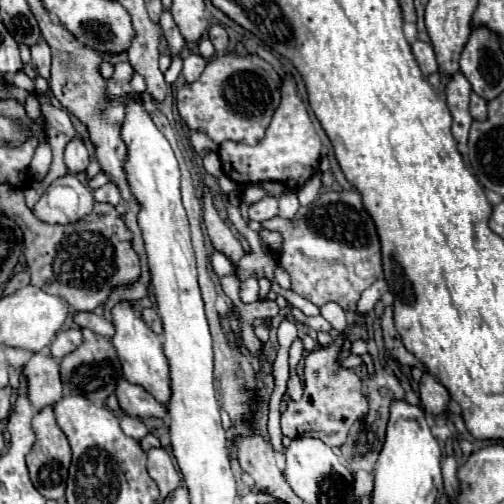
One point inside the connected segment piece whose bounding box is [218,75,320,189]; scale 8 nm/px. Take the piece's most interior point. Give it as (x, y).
(289, 153)

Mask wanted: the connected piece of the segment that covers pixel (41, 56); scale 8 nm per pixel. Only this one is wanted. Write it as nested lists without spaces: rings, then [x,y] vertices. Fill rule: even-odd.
[[[40,41],[36,45],[30,47],[32,51],[32,65],[36,69],[38,75],[42,75],[44,79],[50,79],[50,47],[46,41]]]

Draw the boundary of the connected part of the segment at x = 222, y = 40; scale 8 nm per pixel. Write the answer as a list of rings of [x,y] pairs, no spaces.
[[[212,25],[210,31],[208,31],[208,37],[210,37],[210,41],[212,41],[212,45],[216,47],[218,53],[228,47],[228,33],[222,25]]]

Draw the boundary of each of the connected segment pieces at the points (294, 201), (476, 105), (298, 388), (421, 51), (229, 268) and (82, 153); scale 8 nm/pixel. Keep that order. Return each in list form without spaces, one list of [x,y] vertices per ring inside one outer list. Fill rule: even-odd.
[[[288,193],[288,195],[282,195],[280,199],[280,209],[278,209],[278,217],[282,217],[282,219],[292,219],[294,215],[296,215],[296,211],[298,211],[298,197],[296,197],[296,193]]]
[[[476,93],[470,95],[470,113],[472,113],[472,117],[474,117],[476,121],[486,121],[486,119],[488,119],[486,101],[484,101],[480,95],[476,95]]]
[[[294,369],[290,371],[290,379],[288,379],[288,395],[290,395],[294,401],[298,401],[298,399],[302,397],[302,383],[300,383],[298,373],[296,373]]]
[[[414,41],[412,43],[412,53],[414,53],[414,57],[418,61],[418,67],[420,67],[420,71],[422,71],[424,77],[428,77],[434,71],[438,71],[438,67],[434,67],[434,51],[432,51],[430,43]]]
[[[212,251],[212,255],[210,255],[210,265],[212,265],[212,269],[214,269],[214,273],[216,273],[218,277],[236,273],[236,265],[234,265],[224,253],[220,253],[220,251]]]
[[[72,139],[68,145],[66,145],[66,151],[64,151],[64,163],[68,167],[68,171],[72,175],[78,175],[78,173],[84,173],[88,163],[90,163],[90,153],[84,145],[82,139]]]

